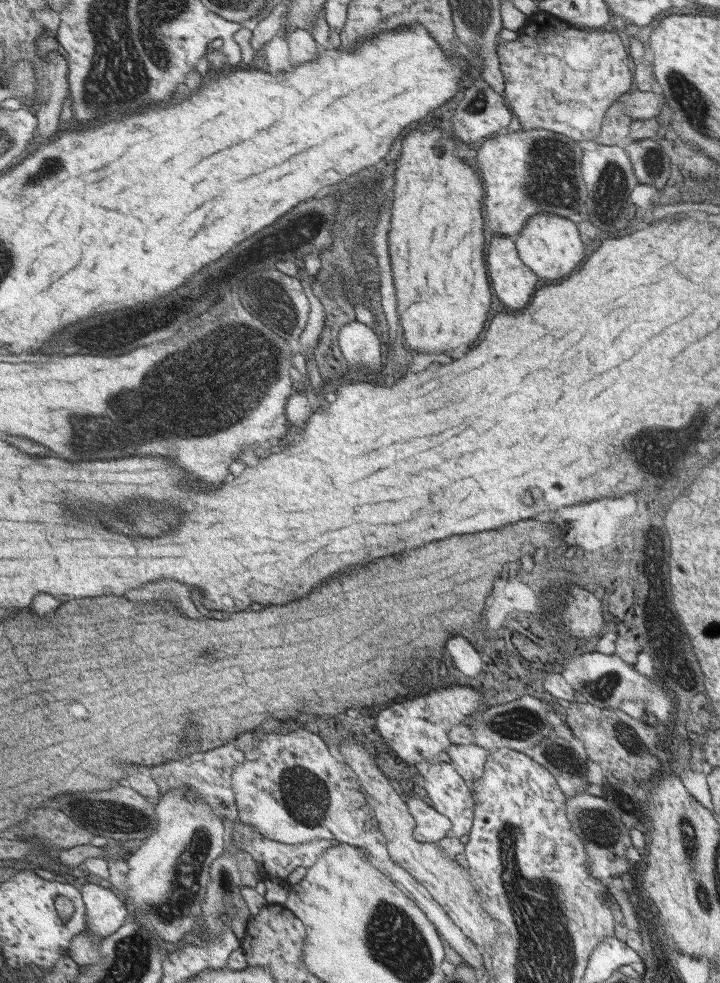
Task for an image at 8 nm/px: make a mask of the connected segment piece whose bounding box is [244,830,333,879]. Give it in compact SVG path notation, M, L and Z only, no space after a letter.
M253 830L253 839L244 839L247 850L257 858L271 876L286 879L299 867L311 868L333 846L329 840L312 840L303 844L285 844L267 839Z

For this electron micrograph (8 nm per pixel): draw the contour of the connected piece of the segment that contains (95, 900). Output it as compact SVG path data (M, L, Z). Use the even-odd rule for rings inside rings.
M87 883L82 886L81 892L88 912L86 931L105 938L115 934L132 919L130 906L115 894L114 889Z

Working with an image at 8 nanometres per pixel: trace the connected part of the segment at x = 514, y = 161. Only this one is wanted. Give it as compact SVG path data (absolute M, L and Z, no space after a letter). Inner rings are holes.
M543 129L527 130L515 132L513 134L494 135L483 139L481 147L477 149L475 156L475 170L480 179L483 180L483 212L486 212L487 230L494 232L495 236L513 238L521 232L522 228L529 220L530 216L537 216L541 206L533 200L533 197L525 190L527 186L526 178L528 173L527 161L529 153L535 140L541 138L551 138L553 132Z

